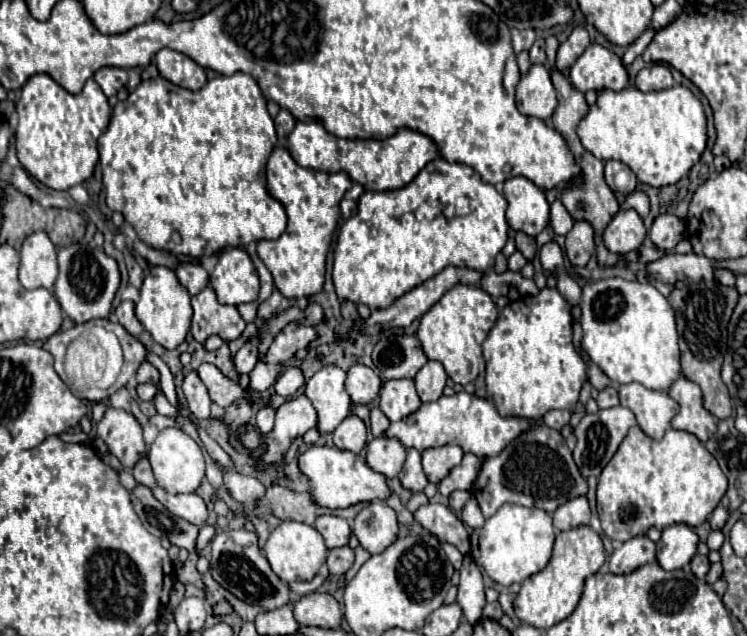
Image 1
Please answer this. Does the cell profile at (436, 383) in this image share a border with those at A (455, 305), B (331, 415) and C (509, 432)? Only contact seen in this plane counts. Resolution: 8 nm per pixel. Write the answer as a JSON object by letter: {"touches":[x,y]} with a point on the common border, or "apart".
{"A":{"touches":[442,365]},"B":"apart","C":{"touches":[432,401]}}

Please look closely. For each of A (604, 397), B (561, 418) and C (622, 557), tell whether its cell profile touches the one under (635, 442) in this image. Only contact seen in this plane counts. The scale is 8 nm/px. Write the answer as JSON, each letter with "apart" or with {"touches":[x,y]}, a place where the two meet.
{"A":"apart","B":"apart","C":{"touches":[632,537]}}

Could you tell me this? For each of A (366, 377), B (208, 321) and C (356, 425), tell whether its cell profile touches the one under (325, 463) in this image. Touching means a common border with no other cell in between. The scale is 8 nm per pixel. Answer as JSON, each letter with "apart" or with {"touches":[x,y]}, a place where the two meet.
{"A":"apart","B":"apart","C":{"touches":[345,450]}}

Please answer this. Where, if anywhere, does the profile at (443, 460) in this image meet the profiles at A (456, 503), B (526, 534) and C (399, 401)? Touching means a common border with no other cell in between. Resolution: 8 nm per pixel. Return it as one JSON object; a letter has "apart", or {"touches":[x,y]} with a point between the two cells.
{"A":"apart","B":"apart","C":"apart"}

